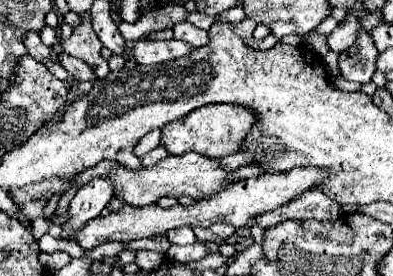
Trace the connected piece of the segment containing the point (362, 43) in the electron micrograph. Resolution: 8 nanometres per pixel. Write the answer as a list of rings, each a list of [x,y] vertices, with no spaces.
[[[361,29],[357,41],[339,55],[341,77],[355,83],[369,83],[371,75],[375,73],[375,59],[377,47],[373,45],[371,35],[365,29]]]

